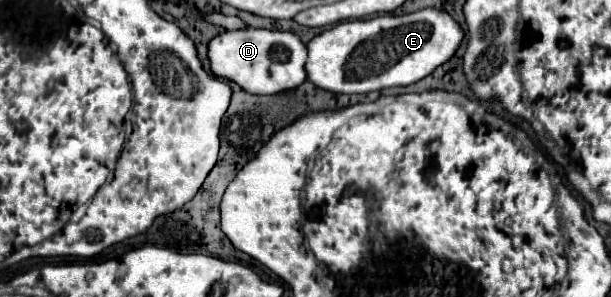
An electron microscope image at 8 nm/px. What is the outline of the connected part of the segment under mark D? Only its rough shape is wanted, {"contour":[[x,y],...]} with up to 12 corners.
{"contour":[[240,29],[208,45],[212,73],[254,95],[306,81],[290,31]]}

